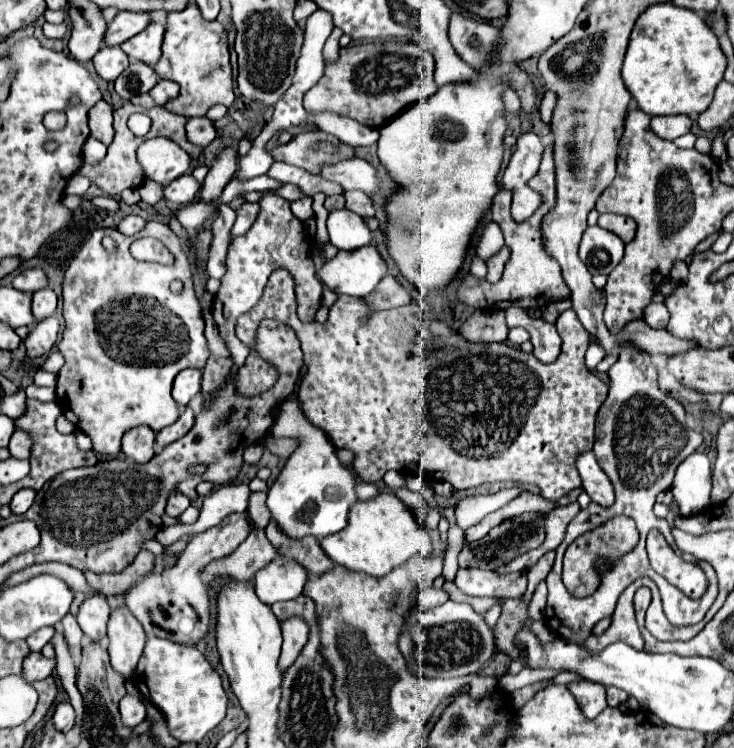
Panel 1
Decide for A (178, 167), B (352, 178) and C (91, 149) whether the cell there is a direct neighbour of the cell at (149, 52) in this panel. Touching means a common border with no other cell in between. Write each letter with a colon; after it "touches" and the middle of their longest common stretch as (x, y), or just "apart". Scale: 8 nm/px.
A: apart
B: apart
C: apart

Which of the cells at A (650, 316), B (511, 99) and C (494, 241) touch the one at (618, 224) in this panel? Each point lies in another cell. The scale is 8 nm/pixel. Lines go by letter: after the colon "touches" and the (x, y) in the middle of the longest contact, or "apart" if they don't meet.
A: apart
B: apart
C: apart

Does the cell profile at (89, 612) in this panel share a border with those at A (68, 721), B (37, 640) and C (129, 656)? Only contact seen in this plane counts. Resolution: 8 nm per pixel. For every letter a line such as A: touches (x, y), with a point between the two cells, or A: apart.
A: apart
B: apart
C: touches (107, 623)

